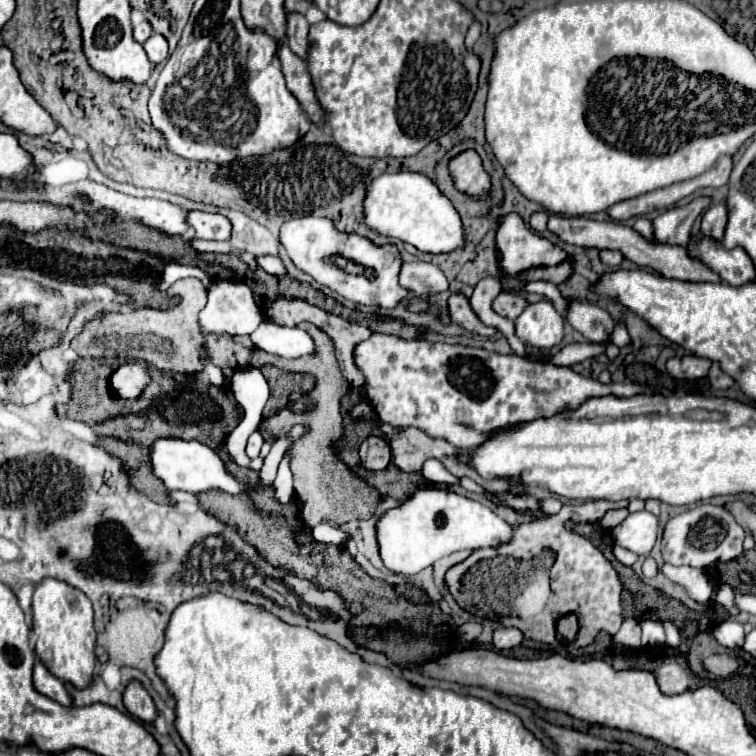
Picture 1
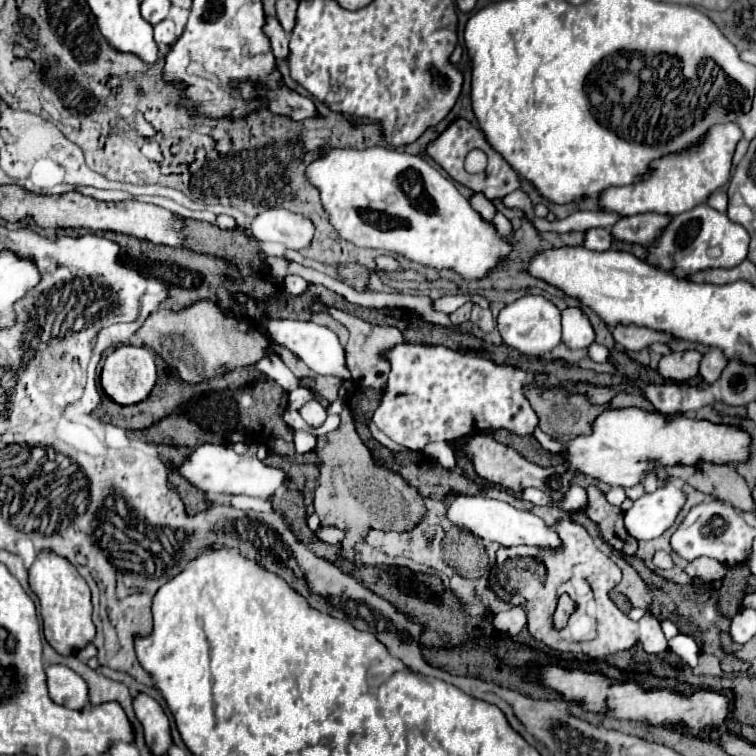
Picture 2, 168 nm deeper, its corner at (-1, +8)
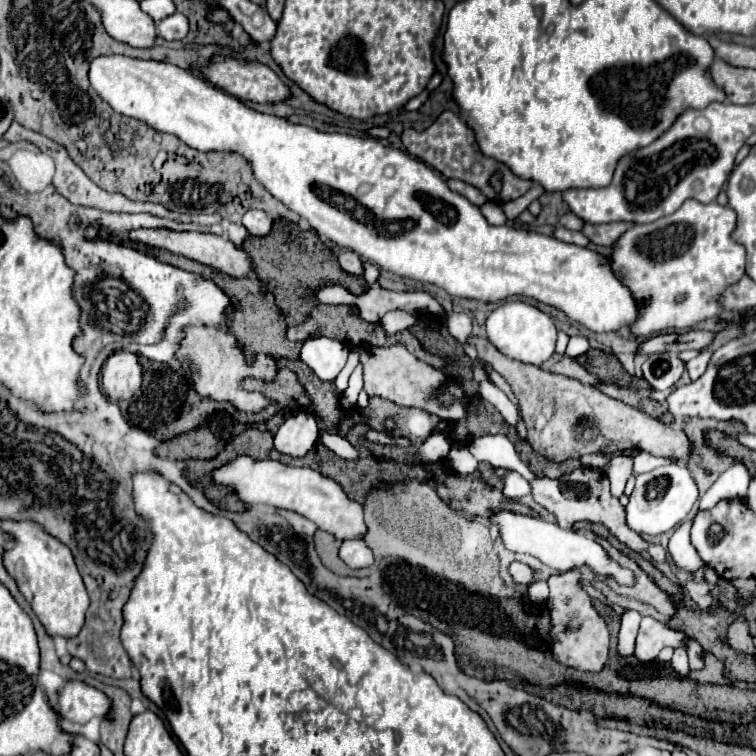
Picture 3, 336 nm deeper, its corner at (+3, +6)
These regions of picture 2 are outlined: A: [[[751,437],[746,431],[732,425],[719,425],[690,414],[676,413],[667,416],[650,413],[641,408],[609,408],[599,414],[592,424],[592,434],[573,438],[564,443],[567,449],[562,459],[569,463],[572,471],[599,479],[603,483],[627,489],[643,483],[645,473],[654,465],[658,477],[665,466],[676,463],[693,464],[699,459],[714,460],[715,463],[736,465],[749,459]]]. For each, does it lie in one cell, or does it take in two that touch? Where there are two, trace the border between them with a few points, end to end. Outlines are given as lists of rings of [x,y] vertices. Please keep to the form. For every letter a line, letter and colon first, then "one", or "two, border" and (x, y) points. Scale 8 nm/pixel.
A: one

